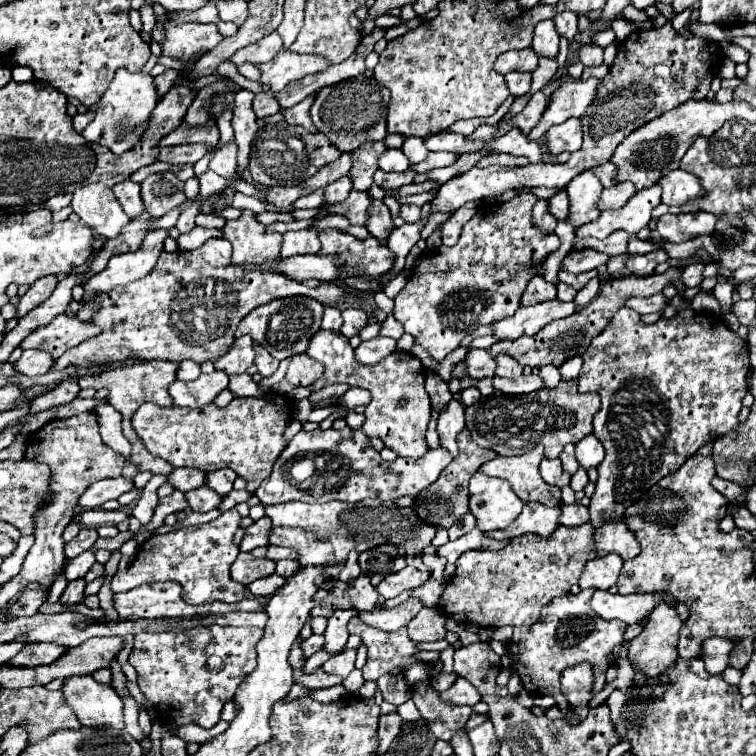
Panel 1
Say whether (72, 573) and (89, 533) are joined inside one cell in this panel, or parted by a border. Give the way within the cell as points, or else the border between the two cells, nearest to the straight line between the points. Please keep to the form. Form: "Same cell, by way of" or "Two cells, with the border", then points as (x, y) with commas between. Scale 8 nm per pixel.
Two cells, with the border (67, 561), (77, 558), (78, 556), (80, 556), (80, 554), (83, 554), (84, 552), (86, 552), (86, 550), (89, 550), (91, 547), (93, 547)

